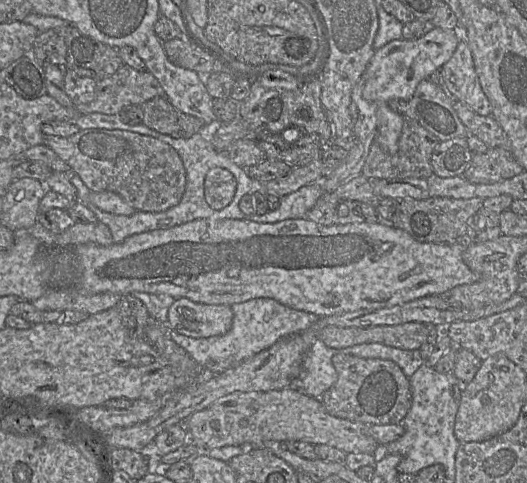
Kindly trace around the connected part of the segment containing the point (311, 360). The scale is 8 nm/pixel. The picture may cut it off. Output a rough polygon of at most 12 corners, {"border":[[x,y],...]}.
{"border":[[318,337],[294,386],[320,398],[337,381],[332,358],[340,350]]}

